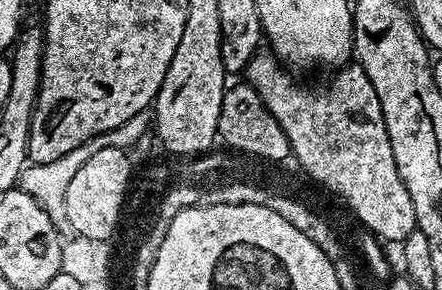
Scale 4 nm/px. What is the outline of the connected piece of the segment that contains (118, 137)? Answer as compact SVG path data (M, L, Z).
M148 110L142 111L122 122L117 129L107 130L103 134L95 134L77 149L65 153L65 157L57 157L57 161L31 163L24 166L23 171L19 174L18 190L29 193L37 200L41 205L41 209L45 209L45 213L49 213L49 221L53 221L53 225L60 233L70 232L71 226L67 220L67 210L65 209L65 193L69 189L69 184L73 181L73 176L77 174L77 169L81 169L81 165L85 165L85 161L89 161L89 157L93 157L96 153L101 153L103 149L121 148L127 151L134 148L138 141L145 134L148 134L152 121L150 112Z

